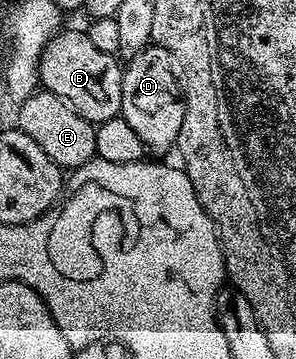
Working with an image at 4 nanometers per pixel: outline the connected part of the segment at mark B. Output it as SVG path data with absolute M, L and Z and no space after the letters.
M60 29L47 40L39 57L39 83L42 90L61 97L61 101L68 103L90 123L104 123L121 112L123 67L115 55L96 49L93 41L89 41L86 30Z

